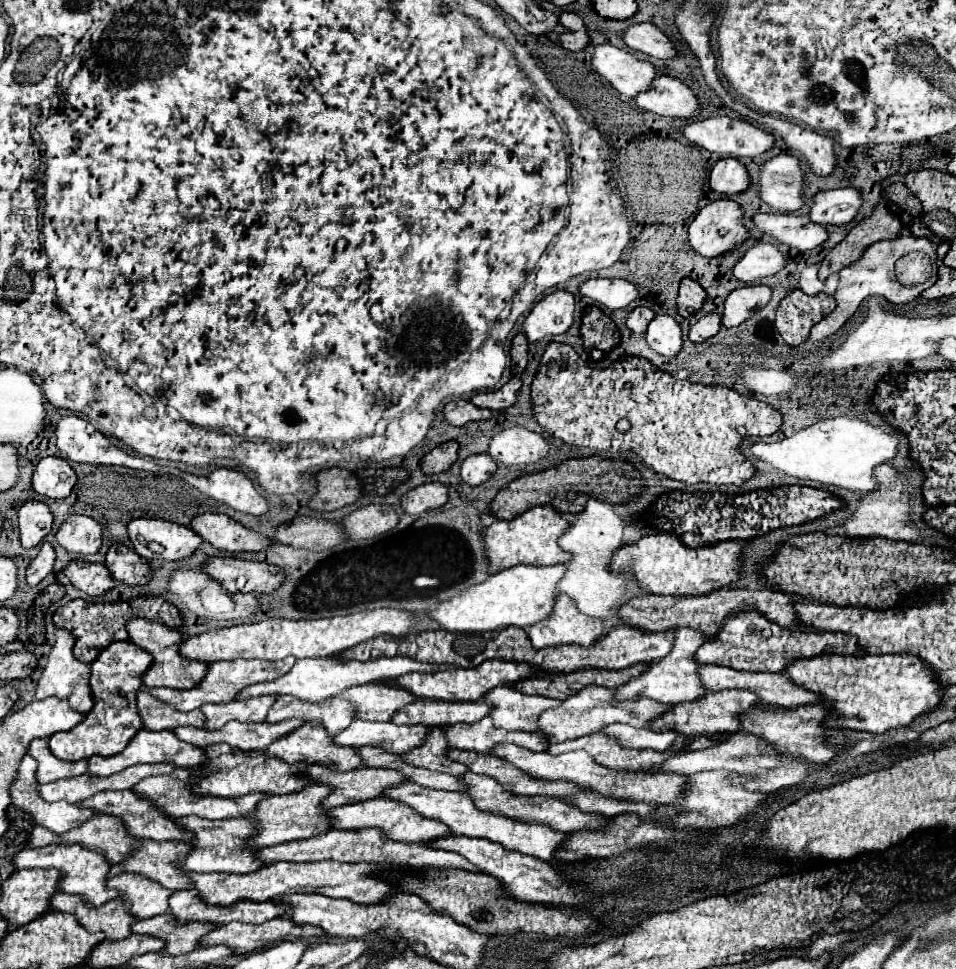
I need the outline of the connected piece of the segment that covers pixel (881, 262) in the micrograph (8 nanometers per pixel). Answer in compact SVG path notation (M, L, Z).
M902 231L902 235L896 237L896 239L876 241L876 243L872 243L870 247L866 247L864 253L862 253L862 255L864 255L862 259L854 261L852 265L844 267L844 269L838 273L838 275L840 275L840 283L838 283L838 289L836 289L836 293L834 293L836 309L834 309L828 317L824 317L822 321L818 321L818 323L812 327L810 337L824 339L824 337L836 333L836 331L846 323L846 319L854 315L854 311L858 309L858 305L860 305L866 297L870 297L870 295L882 295L884 299L888 299L888 301L892 301L892 303L908 303L908 301L916 299L926 287L930 287L930 285L936 281L936 273L934 273L926 283L922 283L922 285L918 285L918 287L906 287L906 285L902 285L902 283L896 279L896 275L894 275L894 263L896 263L902 255L906 255L906 253L910 253L910 251L924 251L924 253L930 255L932 263L936 263L936 245L932 245L932 241L928 241L926 237L914 237L910 231Z

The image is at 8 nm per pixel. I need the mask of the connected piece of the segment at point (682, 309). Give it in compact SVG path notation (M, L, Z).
M690 277L682 279L680 293L678 293L678 313L682 317L690 317L692 313L696 313L702 307L704 299L706 299L706 291L696 279Z

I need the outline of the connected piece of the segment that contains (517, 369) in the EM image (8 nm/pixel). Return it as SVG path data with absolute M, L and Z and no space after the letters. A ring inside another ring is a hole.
M522 331L516 333L516 337L512 339L510 359L512 359L512 373L520 375L526 369L526 361L528 361L528 343L526 343L526 335Z

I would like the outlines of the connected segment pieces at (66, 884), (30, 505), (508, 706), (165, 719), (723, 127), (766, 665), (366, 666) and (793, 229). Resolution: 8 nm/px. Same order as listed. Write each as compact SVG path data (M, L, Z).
M48 845L48 847L40 847L40 849L24 849L24 851L18 851L14 855L12 863L18 869L32 869L32 867L58 869L62 873L62 879L58 881L58 891L80 895L86 903L96 905L96 907L110 901L110 891L106 891L106 869L110 867L110 863L106 859L102 859L102 855L88 851L84 847Z
M26 501L18 511L20 541L26 549L42 543L44 535L52 529L52 513L40 501Z
M506 685L490 689L482 699L492 705L488 717L494 721L494 727L506 731L536 731L538 715L560 705L558 699L526 695Z
M140 691L138 695L138 715L142 719L142 725L146 731L162 731L162 729L174 729L178 725L192 725L192 727L204 727L204 715L200 709L180 713L174 711L170 705L152 699L146 691Z
M710 117L710 119L702 119L702 121L690 121L682 127L682 135L696 147L704 147L710 153L730 155L736 159L756 157L774 145L774 135L770 135L742 119L732 119L732 117Z
M746 609L736 615L728 615L724 625L714 637L706 639L698 651L694 653L694 661L700 665L716 663L726 665L738 671L770 671L782 673L782 667L790 663L790 659L804 659L806 655L858 655L858 645L854 643L854 635L826 635L818 631L794 631L778 627L778 623L770 623L760 611Z
M334 657L302 659L302 661L296 661L294 667L286 675L282 675L270 683L250 685L244 691L240 691L236 695L236 699L244 701L250 697L260 697L260 695L294 695L296 699L316 703L316 701L338 695L346 687L364 685L364 683L372 683L372 681L380 681L380 679L388 679L388 677L400 677L400 675L410 673L410 671L434 671L434 669L436 669L434 665L418 663L418 661L412 661L408 657L378 657L374 661L340 661Z
M756 213L752 223L764 233L774 237L778 243L784 243L798 251L810 251L822 245L828 237L826 229L818 223L812 223L810 217L796 215L774 215L774 213Z

